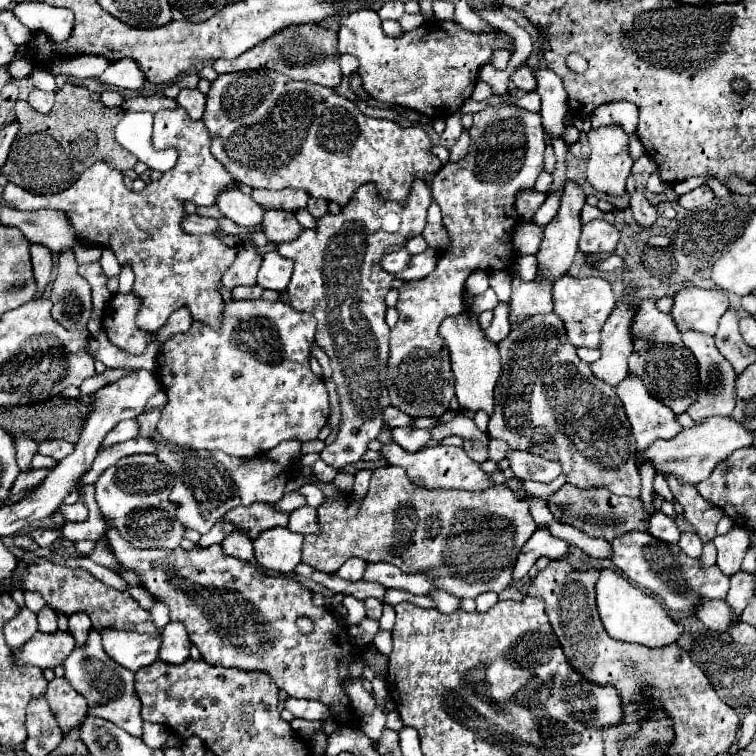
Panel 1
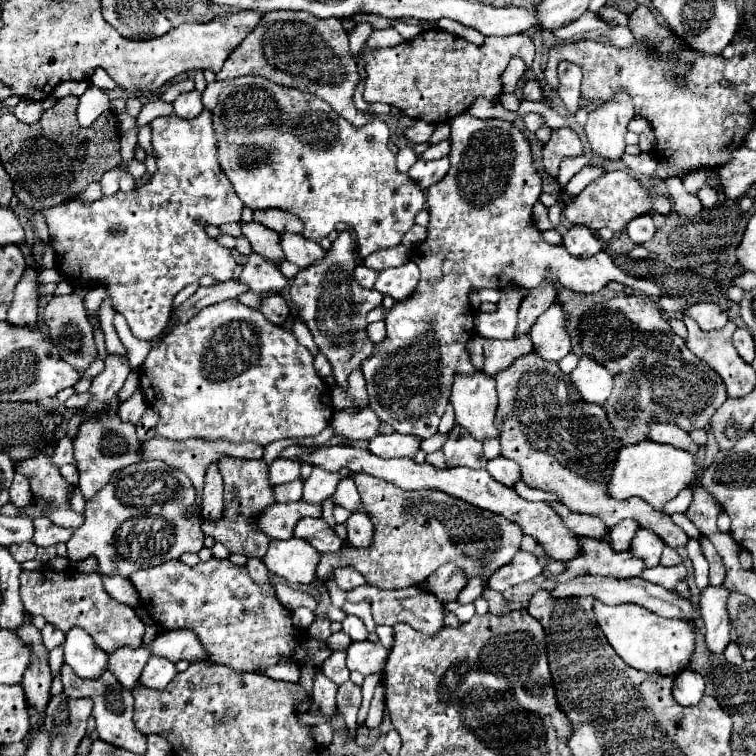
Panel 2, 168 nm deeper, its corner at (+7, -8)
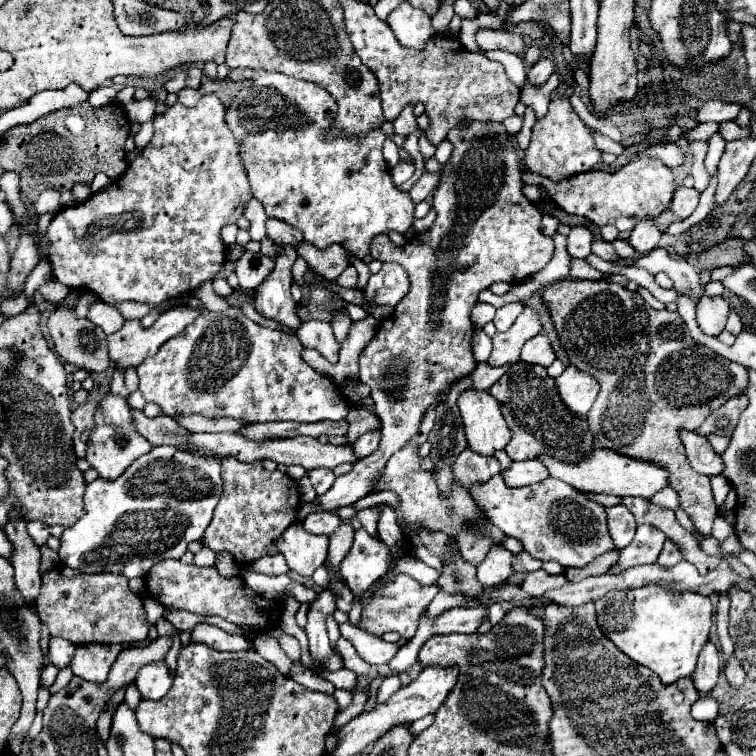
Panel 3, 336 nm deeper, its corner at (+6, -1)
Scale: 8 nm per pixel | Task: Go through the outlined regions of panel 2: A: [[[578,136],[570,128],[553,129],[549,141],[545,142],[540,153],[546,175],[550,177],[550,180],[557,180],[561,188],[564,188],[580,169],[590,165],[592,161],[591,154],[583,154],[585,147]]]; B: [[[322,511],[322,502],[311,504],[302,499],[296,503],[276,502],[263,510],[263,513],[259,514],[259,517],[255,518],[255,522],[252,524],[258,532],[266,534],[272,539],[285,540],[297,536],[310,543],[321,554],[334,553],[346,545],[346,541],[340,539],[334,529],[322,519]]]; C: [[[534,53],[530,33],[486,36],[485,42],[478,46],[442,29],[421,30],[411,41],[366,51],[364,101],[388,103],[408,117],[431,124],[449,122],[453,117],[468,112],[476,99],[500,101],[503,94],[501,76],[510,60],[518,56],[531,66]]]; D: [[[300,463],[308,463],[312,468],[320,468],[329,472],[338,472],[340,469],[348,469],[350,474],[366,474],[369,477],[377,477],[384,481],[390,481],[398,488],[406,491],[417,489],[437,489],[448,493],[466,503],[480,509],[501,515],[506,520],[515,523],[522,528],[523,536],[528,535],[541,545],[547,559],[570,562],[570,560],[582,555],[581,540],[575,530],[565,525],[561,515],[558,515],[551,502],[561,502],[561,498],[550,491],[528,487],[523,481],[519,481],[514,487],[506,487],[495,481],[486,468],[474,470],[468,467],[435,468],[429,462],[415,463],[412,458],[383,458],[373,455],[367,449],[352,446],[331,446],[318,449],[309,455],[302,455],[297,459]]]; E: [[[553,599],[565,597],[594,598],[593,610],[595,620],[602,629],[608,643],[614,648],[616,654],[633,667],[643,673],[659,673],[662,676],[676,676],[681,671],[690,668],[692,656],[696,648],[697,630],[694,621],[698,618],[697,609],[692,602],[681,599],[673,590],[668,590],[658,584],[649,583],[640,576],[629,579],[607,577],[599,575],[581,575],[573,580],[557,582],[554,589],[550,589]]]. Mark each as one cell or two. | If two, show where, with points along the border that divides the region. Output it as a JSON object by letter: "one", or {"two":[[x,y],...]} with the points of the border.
{"A":{"two":[[582,155],[564,158],[559,165],[557,180]]},"B":{"two":[[321,518],[303,517],[294,526],[293,535]]},"C":"one","D":{"two":[[511,488],[527,500],[550,503]]},"E":{"two":[[594,600],[602,600],[609,605],[634,602],[660,616],[687,617],[692,622]]}}

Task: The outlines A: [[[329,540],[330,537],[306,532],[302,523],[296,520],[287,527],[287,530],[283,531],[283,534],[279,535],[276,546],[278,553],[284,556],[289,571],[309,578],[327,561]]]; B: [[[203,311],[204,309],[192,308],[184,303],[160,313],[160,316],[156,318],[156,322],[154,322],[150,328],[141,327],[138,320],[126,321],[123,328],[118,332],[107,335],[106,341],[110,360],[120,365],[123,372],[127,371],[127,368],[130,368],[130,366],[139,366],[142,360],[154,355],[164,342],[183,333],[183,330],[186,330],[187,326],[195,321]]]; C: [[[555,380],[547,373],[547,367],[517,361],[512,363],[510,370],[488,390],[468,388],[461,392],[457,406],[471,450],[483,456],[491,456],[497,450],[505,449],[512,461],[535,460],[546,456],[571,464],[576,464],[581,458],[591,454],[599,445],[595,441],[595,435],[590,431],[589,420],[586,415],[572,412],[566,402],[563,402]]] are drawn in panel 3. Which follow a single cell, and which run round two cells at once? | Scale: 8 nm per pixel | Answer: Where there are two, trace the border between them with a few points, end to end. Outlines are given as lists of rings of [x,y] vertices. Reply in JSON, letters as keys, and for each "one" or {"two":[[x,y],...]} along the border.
{"A":"one","B":"one","C":{"two":[[488,389],[496,399],[498,408],[511,432],[504,448]]}}

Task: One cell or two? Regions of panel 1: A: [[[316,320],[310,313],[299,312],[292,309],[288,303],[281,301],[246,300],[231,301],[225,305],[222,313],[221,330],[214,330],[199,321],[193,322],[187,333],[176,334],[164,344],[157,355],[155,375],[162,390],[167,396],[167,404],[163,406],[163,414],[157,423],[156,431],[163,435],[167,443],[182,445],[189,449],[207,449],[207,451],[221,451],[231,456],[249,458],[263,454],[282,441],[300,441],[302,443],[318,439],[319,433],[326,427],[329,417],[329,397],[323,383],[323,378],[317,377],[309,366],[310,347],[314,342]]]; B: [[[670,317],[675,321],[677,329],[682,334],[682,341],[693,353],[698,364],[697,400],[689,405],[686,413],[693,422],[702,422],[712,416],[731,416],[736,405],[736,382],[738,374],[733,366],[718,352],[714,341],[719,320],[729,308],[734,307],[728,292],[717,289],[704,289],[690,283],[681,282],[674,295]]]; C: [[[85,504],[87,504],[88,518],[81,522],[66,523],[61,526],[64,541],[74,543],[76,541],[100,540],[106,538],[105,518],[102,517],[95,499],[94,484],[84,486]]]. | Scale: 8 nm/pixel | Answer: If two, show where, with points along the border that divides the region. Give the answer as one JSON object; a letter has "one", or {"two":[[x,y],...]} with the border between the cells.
{"A":"one","B":{"two":[[681,333],[687,329],[695,329],[713,336]]},"C":"one"}

